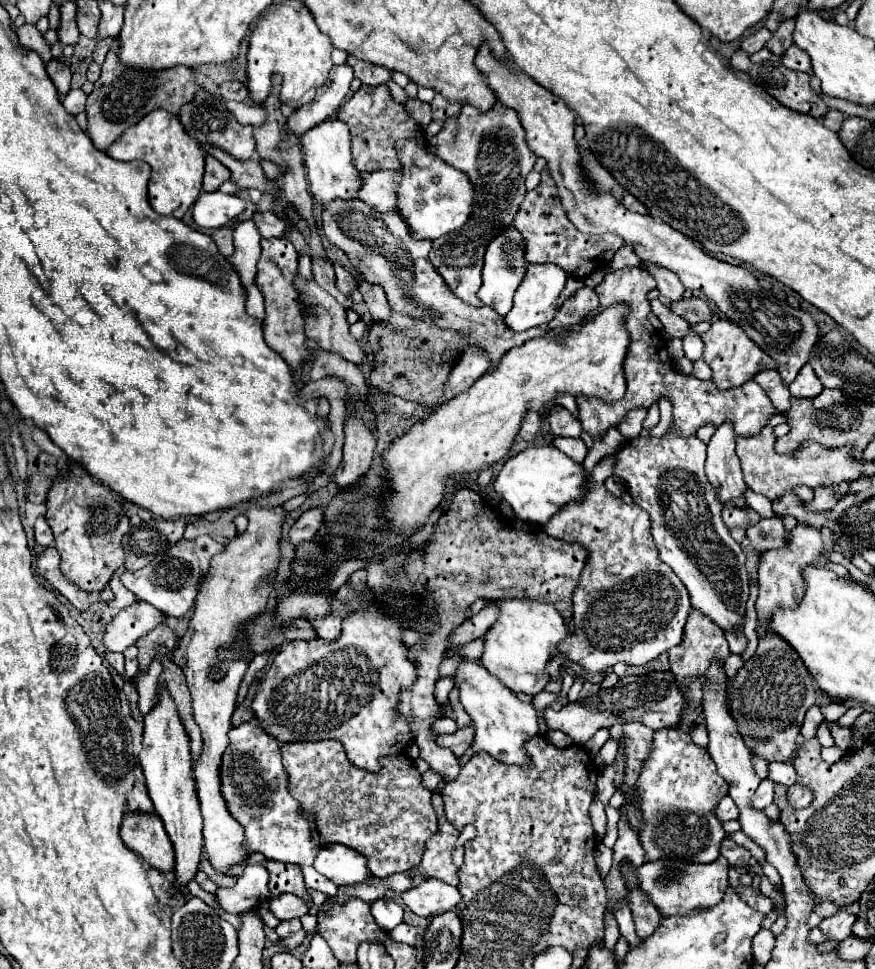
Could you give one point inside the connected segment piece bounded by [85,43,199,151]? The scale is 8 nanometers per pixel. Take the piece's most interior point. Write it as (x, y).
(122, 97)

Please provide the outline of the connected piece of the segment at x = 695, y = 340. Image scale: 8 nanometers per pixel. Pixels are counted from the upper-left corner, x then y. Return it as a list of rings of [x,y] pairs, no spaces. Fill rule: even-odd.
[[[689,331],[687,337],[683,337],[683,349],[685,349],[685,357],[689,357],[691,361],[703,359],[703,341],[699,335],[695,335],[693,331]]]

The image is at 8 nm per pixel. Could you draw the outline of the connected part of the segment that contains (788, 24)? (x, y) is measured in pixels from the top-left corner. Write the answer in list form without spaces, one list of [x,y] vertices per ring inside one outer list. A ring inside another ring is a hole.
[[[787,19],[785,23],[779,25],[779,29],[773,33],[773,37],[767,41],[765,47],[775,55],[783,55],[793,43],[791,35],[793,35],[793,19]]]

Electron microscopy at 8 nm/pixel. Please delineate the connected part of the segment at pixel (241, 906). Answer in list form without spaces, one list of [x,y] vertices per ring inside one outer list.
[[[249,865],[233,889],[217,889],[221,907],[235,915],[251,911],[257,903],[267,901],[269,897],[269,873],[263,865]]]

